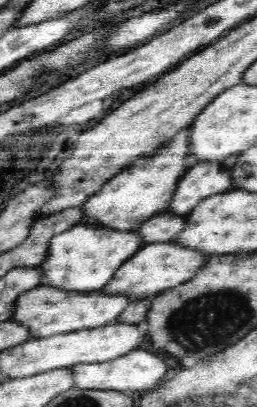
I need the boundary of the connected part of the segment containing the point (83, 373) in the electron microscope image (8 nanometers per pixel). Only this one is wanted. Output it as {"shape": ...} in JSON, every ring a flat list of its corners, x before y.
{"shape":[[137,348,128,351,125,355,116,356,116,359,108,360,103,363,77,363,68,368,72,374,73,386,80,390,113,390,125,391,125,389,151,389,159,385,165,373,167,364,156,354]]}

